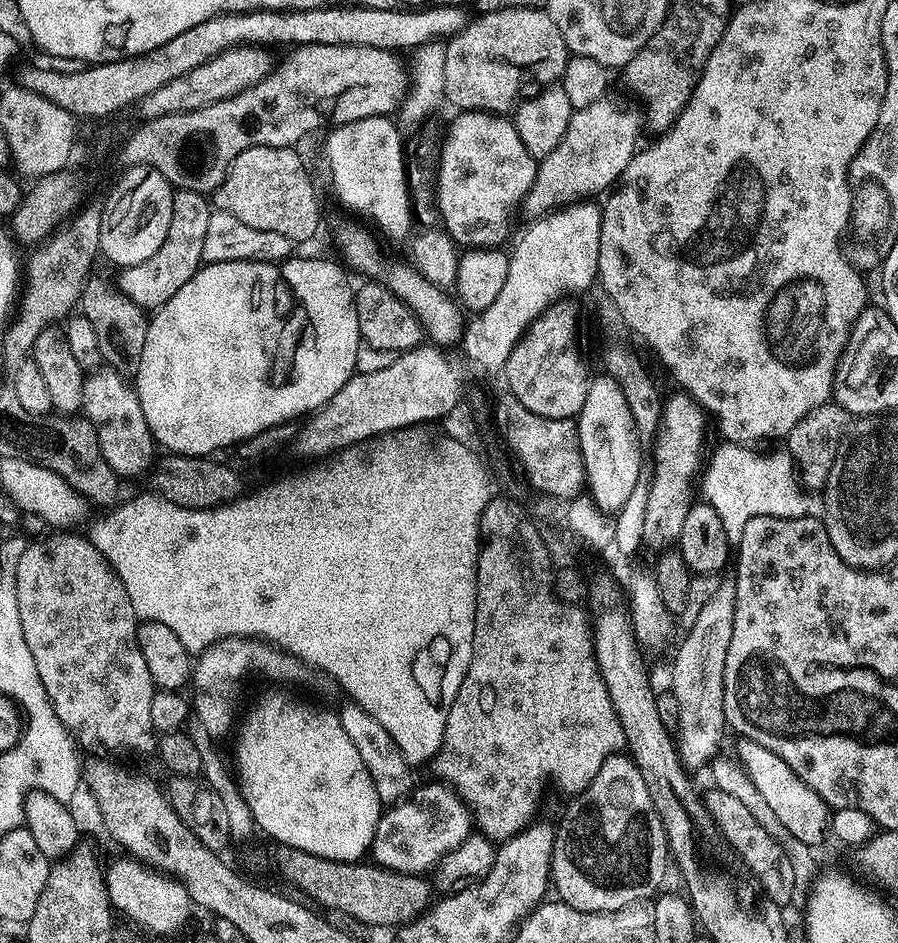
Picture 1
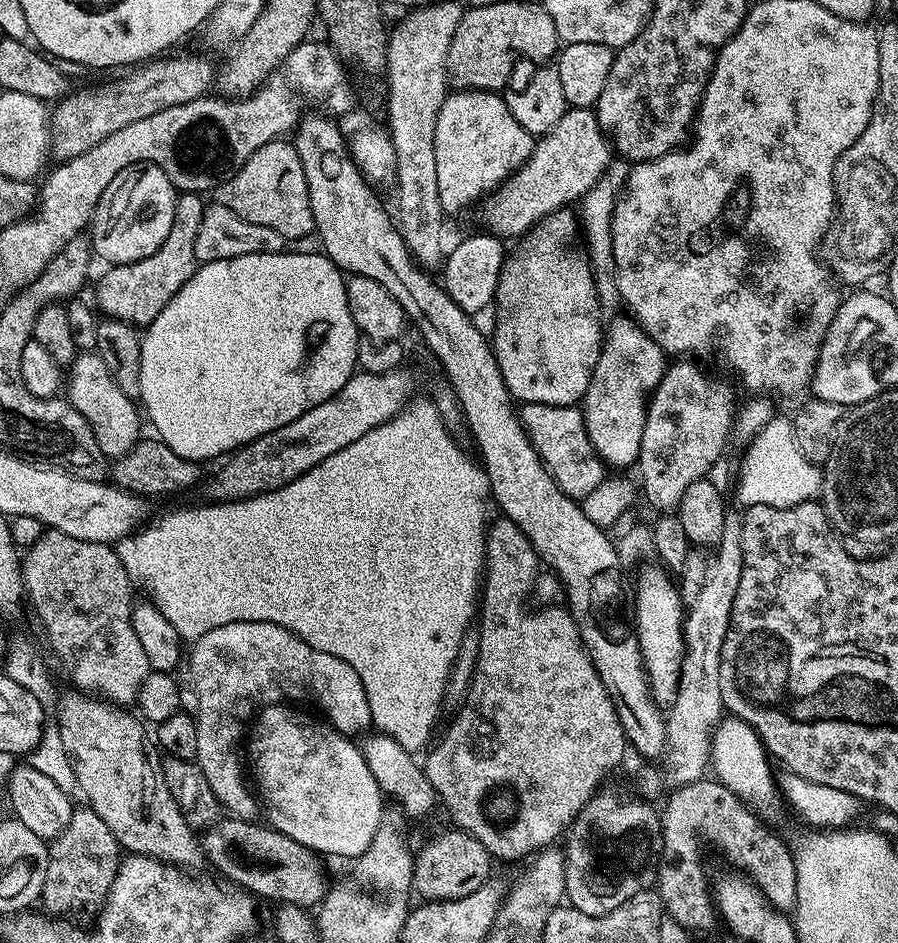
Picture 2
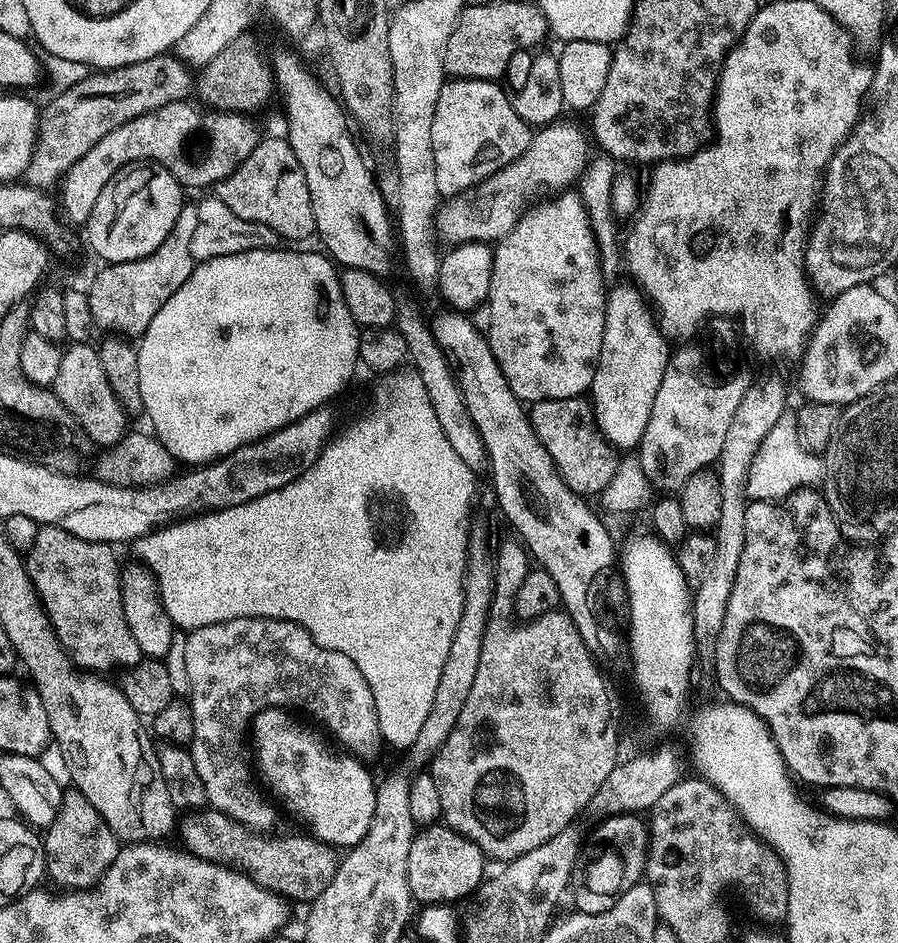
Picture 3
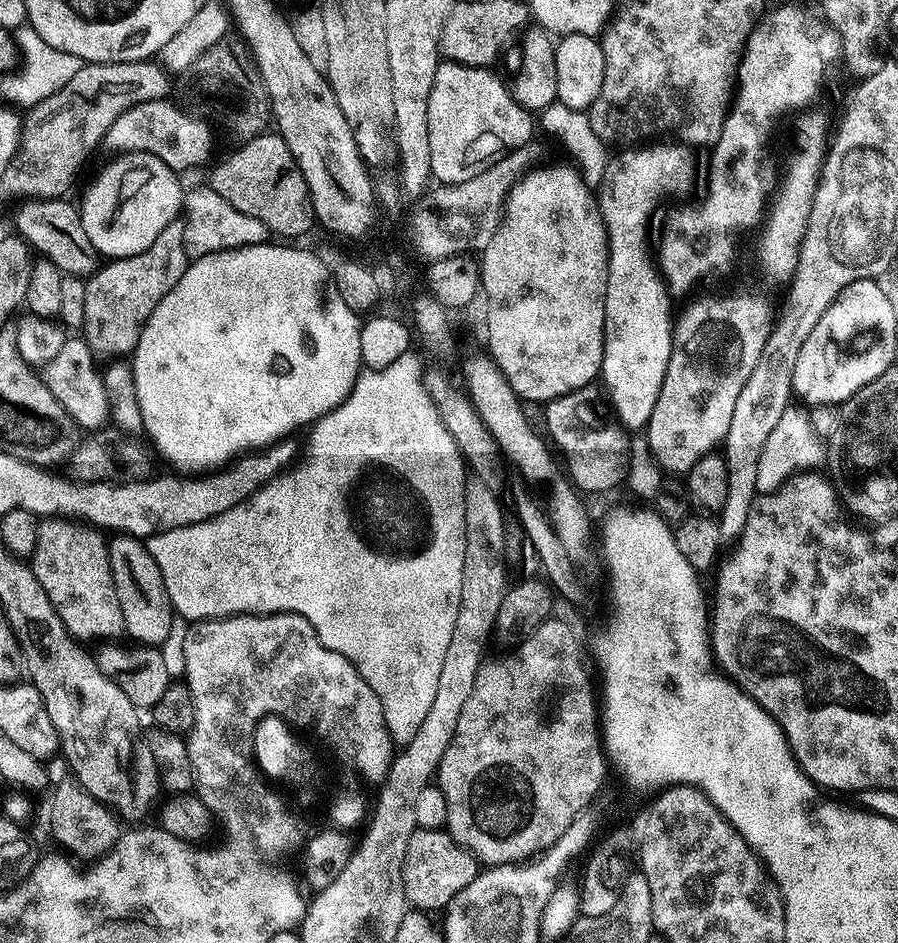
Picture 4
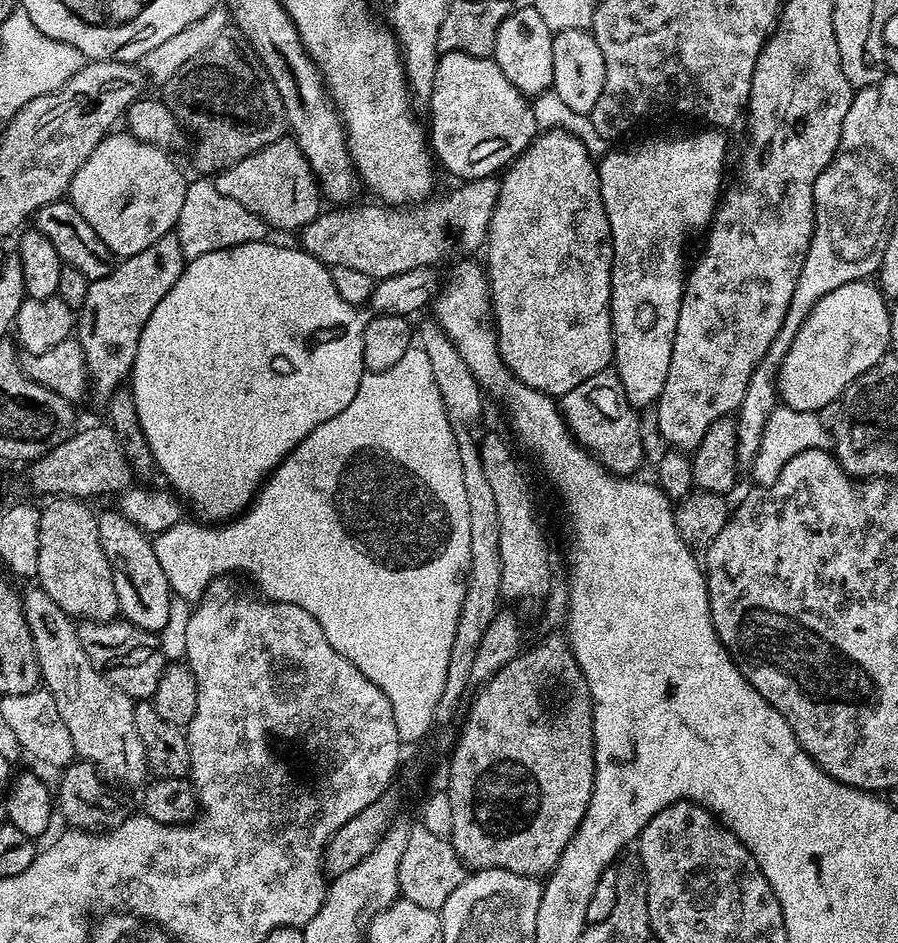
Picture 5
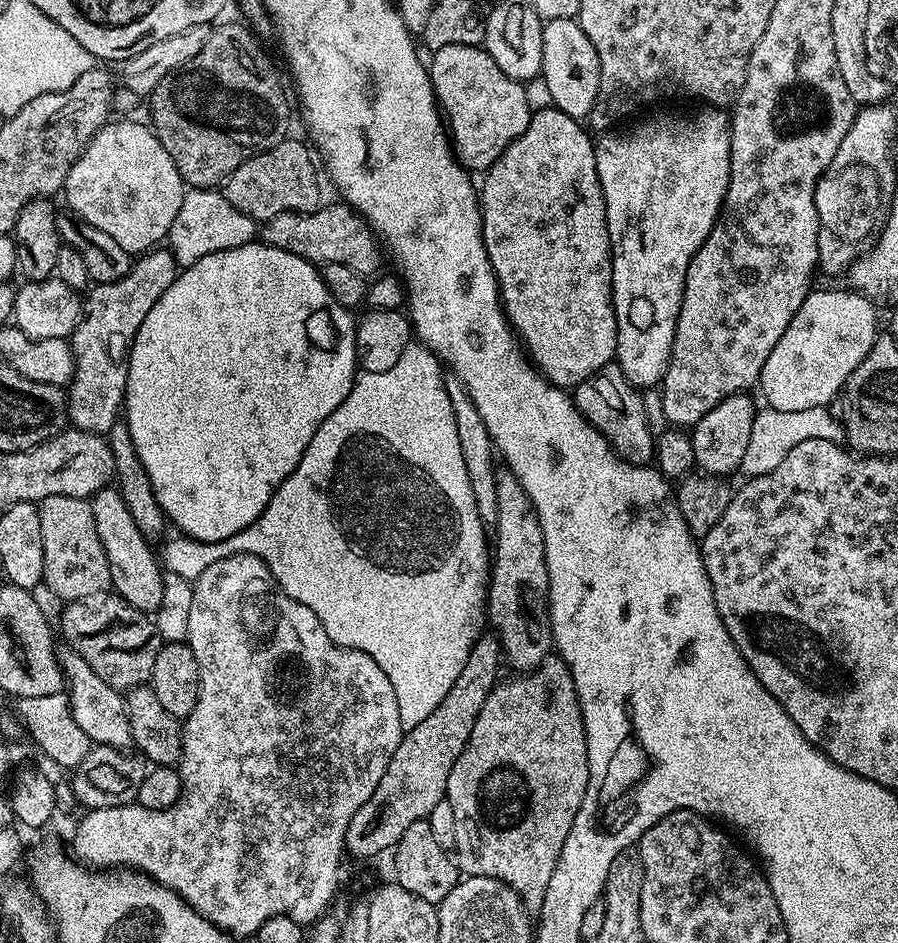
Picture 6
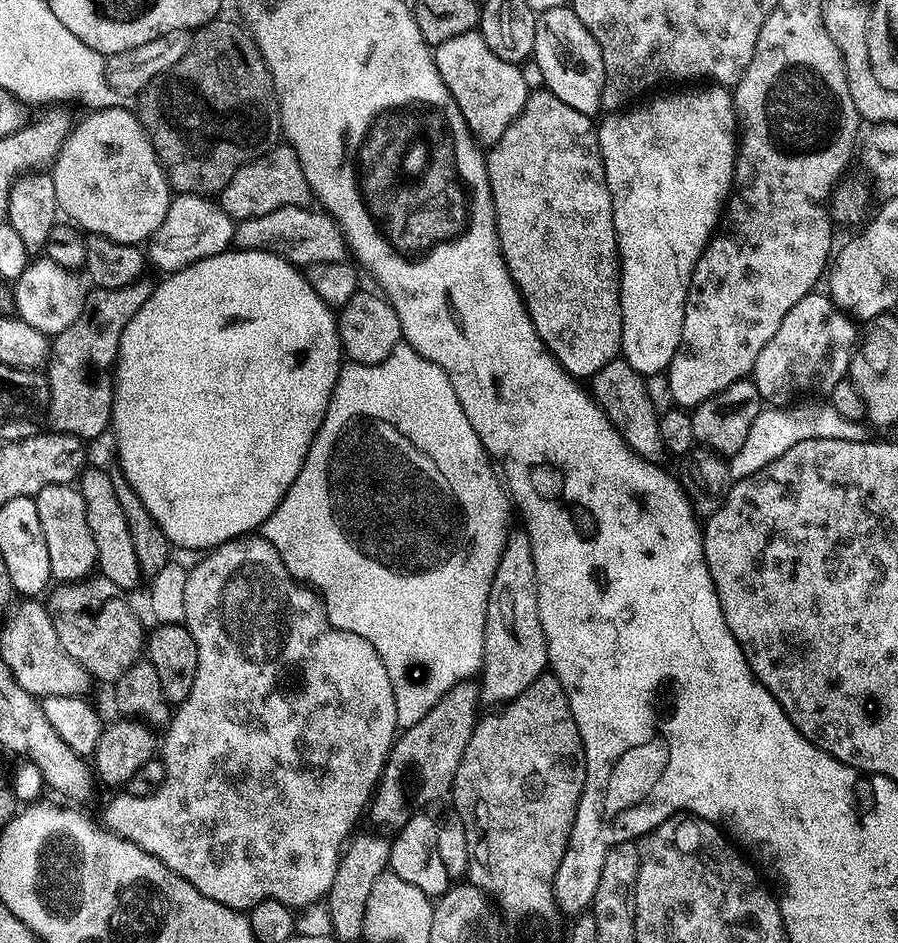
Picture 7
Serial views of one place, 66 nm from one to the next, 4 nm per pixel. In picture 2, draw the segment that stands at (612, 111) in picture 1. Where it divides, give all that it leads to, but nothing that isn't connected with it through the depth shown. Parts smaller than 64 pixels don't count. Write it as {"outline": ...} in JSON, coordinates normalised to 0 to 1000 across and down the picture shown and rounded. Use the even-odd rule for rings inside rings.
{"outline":[[[634,113],[618,137],[596,150],[588,171],[538,213],[539,238],[543,241],[540,243],[558,252],[580,251],[614,225],[631,222],[637,215],[640,217],[678,181],[676,178],[680,170],[684,170],[684,161],[677,145],[666,134],[663,118],[659,115]]]}

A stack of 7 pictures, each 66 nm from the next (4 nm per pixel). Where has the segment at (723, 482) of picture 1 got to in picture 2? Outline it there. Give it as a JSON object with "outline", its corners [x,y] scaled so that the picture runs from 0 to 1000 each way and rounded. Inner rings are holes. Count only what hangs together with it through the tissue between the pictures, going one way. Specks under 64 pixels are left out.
{"outline":[[[861,440],[852,454],[832,472],[829,484],[829,502],[820,513],[820,526],[829,539],[862,537],[879,539],[899,530],[909,530],[918,521],[918,503],[914,493],[902,490],[884,464],[881,444],[876,440]]]}

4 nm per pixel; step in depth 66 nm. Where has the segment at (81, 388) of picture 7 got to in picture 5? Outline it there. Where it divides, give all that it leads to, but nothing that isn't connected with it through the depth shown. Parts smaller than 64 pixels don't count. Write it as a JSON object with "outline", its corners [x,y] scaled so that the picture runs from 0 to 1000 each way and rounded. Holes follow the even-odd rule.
{"outline":[[[189,245],[176,252],[176,257],[163,261],[163,265],[135,275],[118,295],[99,300],[82,352],[96,380],[101,423],[119,426],[146,400],[158,350],[167,333],[171,333],[171,324],[176,324],[176,320],[189,312],[189,303],[198,299],[206,279],[196,247]]]}

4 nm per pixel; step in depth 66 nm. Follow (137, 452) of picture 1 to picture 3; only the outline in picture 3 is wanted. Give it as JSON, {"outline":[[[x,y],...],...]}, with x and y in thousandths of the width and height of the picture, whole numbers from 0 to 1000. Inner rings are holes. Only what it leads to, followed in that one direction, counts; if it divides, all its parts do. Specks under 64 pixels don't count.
{"outline":[[[80,363],[67,374],[63,397],[56,408],[57,415],[73,431],[73,435],[85,444],[86,451],[95,463],[98,462],[110,473],[130,471],[139,461],[138,445],[140,438],[127,420],[122,406],[118,403],[118,393],[111,383],[111,374],[98,363]]]}

